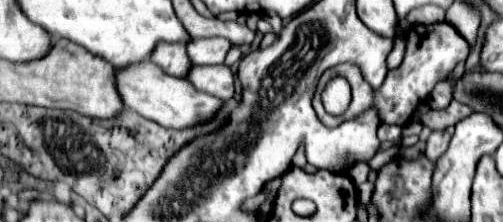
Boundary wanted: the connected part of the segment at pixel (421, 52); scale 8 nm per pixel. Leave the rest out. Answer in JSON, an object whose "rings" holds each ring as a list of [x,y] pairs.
{"rings":[[[434,22],[428,26],[412,26],[406,32],[406,54],[398,68],[388,70],[388,76],[380,90],[370,88],[370,84],[362,78],[362,74],[356,66],[352,68],[340,68],[340,76],[350,80],[352,86],[352,102],[346,114],[340,116],[340,120],[352,120],[360,114],[364,114],[368,108],[378,110],[380,122],[406,126],[406,122],[414,116],[418,104],[424,104],[428,100],[428,94],[432,88],[442,80],[442,74],[452,72],[460,60],[468,58],[468,42],[458,34],[454,26],[448,22]]]}

